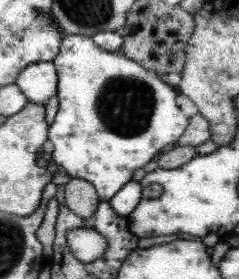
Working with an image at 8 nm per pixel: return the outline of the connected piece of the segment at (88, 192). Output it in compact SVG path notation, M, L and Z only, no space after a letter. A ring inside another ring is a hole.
M69 178L68 181L63 190L65 206L81 219L91 217L100 202L95 188L85 180Z

